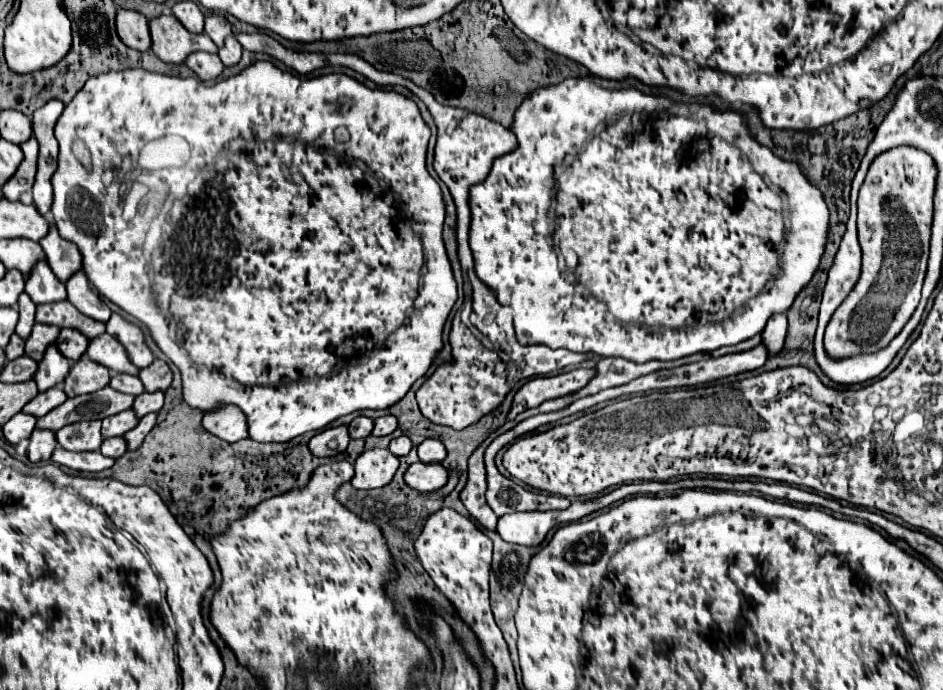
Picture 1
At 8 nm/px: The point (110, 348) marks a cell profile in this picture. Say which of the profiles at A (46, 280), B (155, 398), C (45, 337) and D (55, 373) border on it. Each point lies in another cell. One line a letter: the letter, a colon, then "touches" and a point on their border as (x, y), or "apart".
A: apart
B: apart
C: apart
D: apart

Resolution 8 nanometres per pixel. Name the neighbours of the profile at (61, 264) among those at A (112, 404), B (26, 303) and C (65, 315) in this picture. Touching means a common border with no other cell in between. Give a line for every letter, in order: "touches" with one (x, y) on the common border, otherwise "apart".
A: apart
B: apart
C: apart

